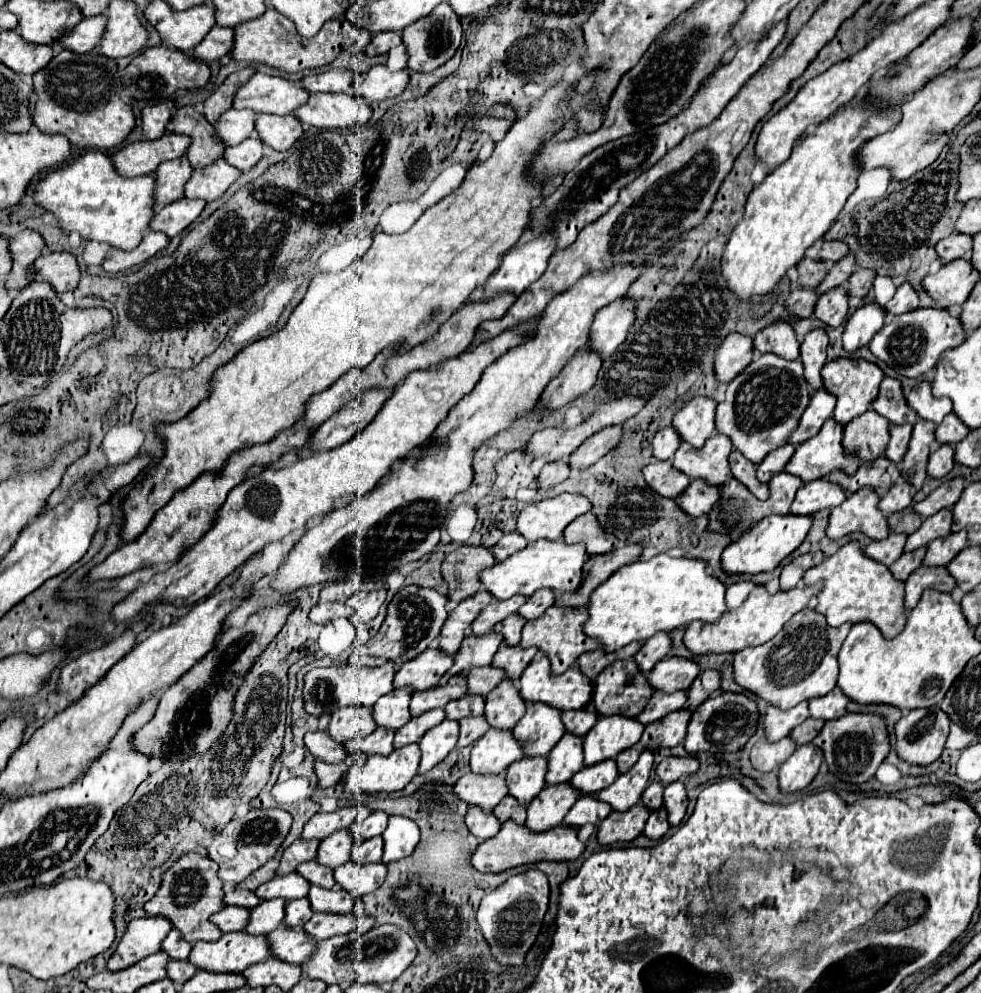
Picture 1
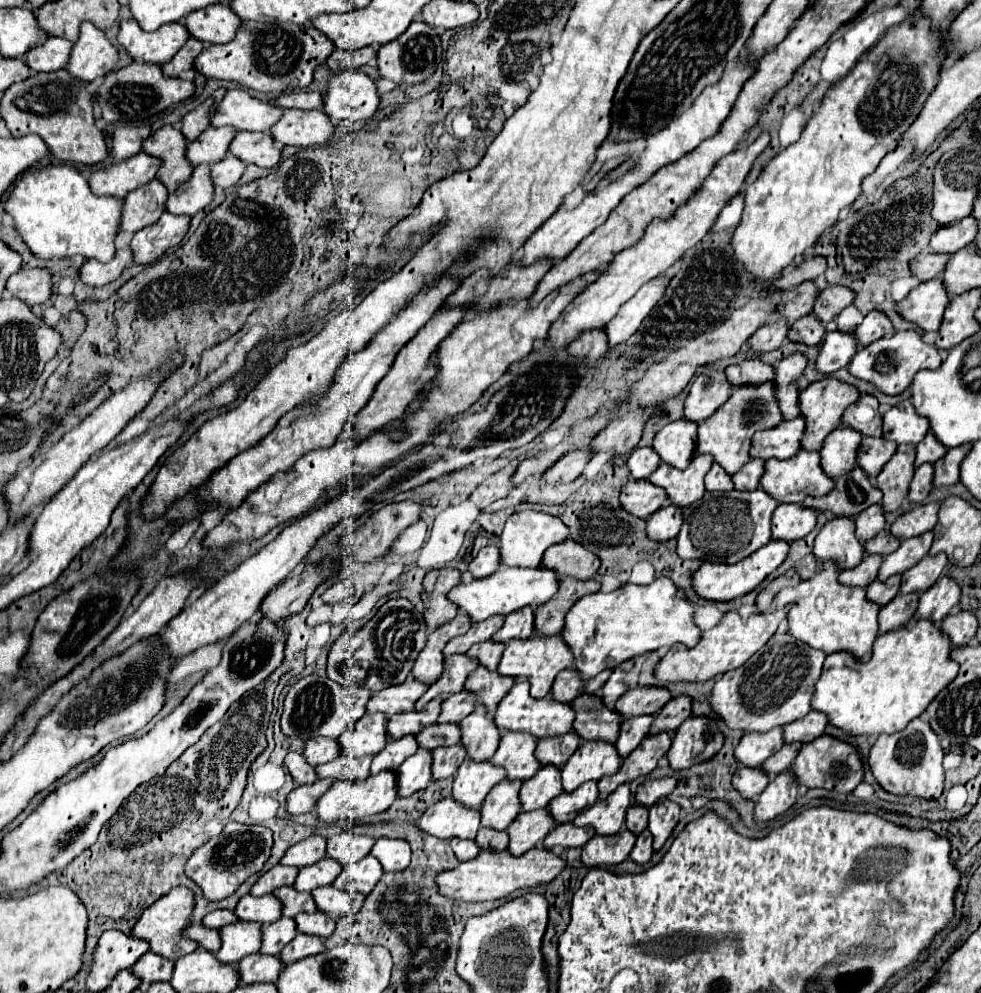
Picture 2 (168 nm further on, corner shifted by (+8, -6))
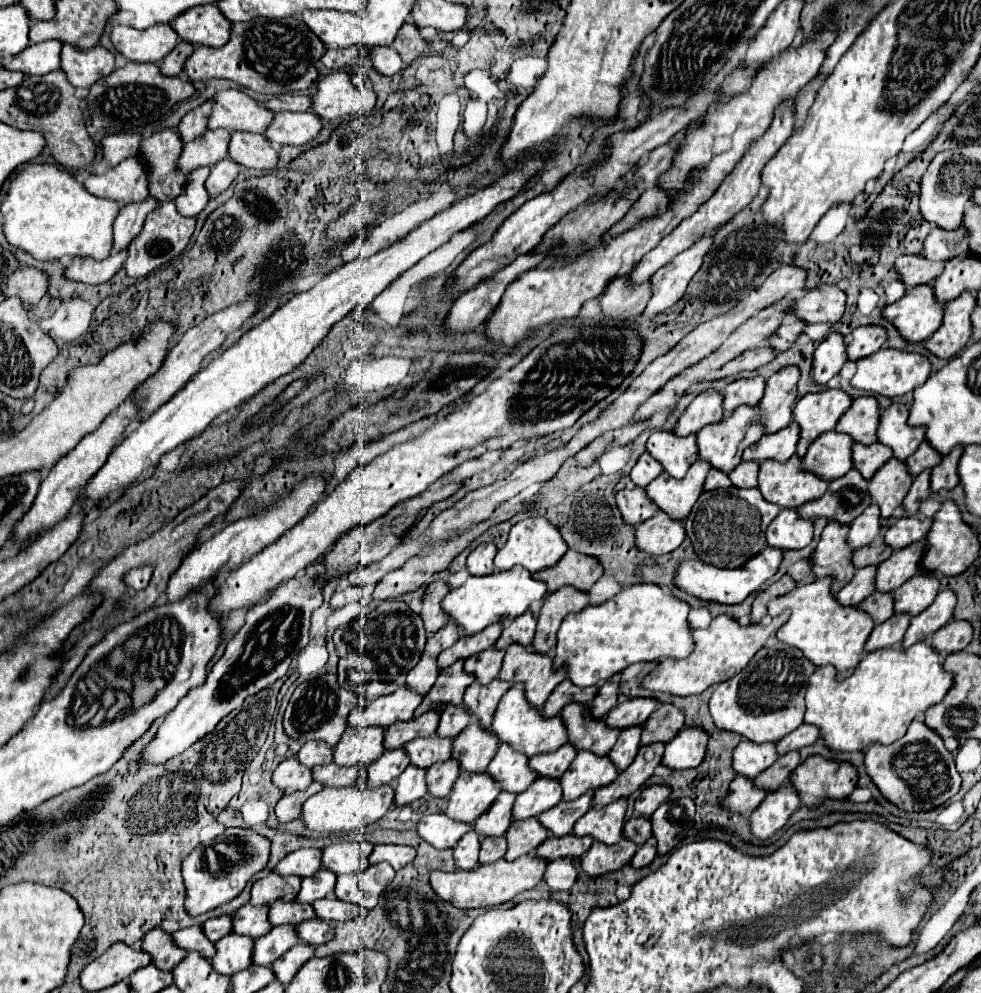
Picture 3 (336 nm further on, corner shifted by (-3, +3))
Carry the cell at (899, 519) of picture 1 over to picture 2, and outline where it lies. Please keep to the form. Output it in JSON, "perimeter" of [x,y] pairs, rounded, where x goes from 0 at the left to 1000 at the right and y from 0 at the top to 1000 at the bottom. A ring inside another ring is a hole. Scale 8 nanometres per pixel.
{"perimeter":[[[899,537],[899,539],[893,539],[891,543],[881,547],[881,557],[883,557],[883,561],[885,559],[899,559],[899,561],[903,561],[903,559],[911,557],[915,553],[915,549],[917,549],[917,545],[913,541],[909,541],[907,537]]]}

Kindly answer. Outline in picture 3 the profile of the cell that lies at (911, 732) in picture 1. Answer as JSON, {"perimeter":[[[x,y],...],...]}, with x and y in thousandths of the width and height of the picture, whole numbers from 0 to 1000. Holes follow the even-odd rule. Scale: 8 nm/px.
{"perimeter":[[[931,725],[925,739],[910,749],[902,751],[894,747],[884,753],[882,771],[900,802],[925,818],[961,812],[978,798],[980,792],[971,759],[963,753],[961,743],[957,743],[957,739],[945,733],[945,729],[939,725]]]}

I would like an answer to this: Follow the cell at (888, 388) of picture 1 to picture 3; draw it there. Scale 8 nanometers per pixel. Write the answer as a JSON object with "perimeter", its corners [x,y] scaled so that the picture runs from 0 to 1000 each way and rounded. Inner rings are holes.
{"perimeter":[[[878,399],[870,403],[867,411],[857,419],[851,433],[870,439],[872,445],[890,447],[894,443],[896,421],[898,417],[894,403],[890,399]]]}

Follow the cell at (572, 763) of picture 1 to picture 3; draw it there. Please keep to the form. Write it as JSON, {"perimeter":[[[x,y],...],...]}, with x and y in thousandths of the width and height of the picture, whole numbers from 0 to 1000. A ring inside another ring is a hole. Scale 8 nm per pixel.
{"perimeter":[[[551,781],[545,785],[545,790],[541,790],[541,794],[537,794],[527,802],[523,824],[533,826],[533,824],[549,822],[558,814],[564,814],[566,810],[570,810],[572,804],[574,804],[572,788]]]}

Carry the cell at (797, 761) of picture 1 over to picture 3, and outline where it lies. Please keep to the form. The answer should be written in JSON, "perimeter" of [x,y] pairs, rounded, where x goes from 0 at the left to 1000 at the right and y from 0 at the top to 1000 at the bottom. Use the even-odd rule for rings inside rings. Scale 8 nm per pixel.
{"perimeter":[[[800,788],[794,796],[780,802],[780,806],[768,816],[764,822],[766,836],[772,844],[784,844],[796,832],[800,832],[802,824],[817,812],[812,796],[806,788]]]}

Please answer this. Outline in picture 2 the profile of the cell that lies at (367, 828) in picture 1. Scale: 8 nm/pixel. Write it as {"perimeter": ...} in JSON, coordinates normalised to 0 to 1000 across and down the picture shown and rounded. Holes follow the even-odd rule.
{"perimeter":[[[351,837],[347,841],[340,841],[334,845],[334,855],[332,861],[340,867],[345,867],[349,873],[353,871],[363,871],[369,863],[373,863],[379,855],[383,845],[375,841],[361,841],[357,837]]]}

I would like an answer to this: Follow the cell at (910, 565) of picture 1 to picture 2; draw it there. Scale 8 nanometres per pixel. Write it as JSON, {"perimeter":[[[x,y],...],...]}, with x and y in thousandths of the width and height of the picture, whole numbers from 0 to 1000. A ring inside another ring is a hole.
{"perimeter":[[[909,579],[903,587],[891,585],[885,591],[885,605],[893,605],[893,609],[901,611],[901,609],[905,609],[905,605],[909,605],[913,601],[915,591],[917,591],[917,579]]]}

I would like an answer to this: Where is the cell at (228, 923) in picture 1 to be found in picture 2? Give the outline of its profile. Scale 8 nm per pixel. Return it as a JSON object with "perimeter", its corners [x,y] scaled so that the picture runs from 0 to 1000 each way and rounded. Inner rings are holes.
{"perimeter":[[[194,932],[188,936],[188,944],[200,948],[204,954],[208,954],[214,960],[220,960],[224,956],[224,942],[220,936],[212,936],[208,932]]]}

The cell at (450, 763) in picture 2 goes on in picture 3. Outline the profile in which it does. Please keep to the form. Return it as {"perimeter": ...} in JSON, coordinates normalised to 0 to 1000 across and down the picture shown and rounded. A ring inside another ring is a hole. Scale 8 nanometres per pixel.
{"perimeter":[[[454,765],[454,767],[448,767],[448,769],[441,769],[437,775],[435,775],[435,790],[437,790],[437,798],[445,804],[452,804],[460,798],[462,794],[462,788],[466,785],[468,781],[468,765]]]}

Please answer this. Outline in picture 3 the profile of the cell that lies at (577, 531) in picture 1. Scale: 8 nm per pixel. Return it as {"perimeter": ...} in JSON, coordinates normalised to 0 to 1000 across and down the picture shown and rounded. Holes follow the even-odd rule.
{"perimeter":[[[580,554],[578,558],[574,558],[574,562],[568,568],[554,572],[551,576],[545,576],[545,582],[556,584],[560,596],[576,588],[582,588],[590,594],[602,594],[602,590],[611,584],[613,578],[615,578],[615,570],[607,560]]]}

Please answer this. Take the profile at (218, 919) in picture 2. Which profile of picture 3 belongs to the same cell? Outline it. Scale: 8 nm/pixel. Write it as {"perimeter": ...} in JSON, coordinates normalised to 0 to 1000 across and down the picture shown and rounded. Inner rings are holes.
{"perimeter":[[[225,920],[221,924],[213,924],[209,931],[207,931],[207,939],[213,947],[221,949],[223,945],[227,945],[231,939],[235,939],[238,935],[238,924],[233,920]]]}

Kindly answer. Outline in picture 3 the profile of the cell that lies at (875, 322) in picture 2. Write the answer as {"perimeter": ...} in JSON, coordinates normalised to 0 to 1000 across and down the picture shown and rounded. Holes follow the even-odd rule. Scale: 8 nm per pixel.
{"perimeter":[[[894,326],[874,328],[863,342],[863,359],[865,363],[876,363],[900,350],[902,344],[904,344],[904,332],[900,328]]]}

